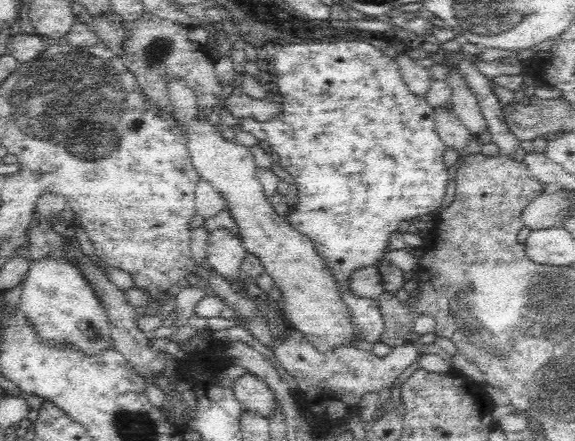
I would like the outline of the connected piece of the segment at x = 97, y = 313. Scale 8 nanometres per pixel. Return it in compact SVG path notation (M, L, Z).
M49 255L30 262L29 272L22 281L20 308L43 340L64 342L90 354L113 348L105 308L79 267L63 257Z

